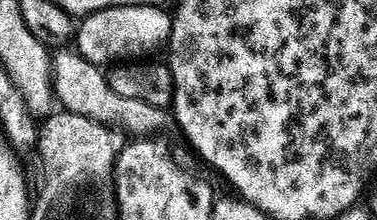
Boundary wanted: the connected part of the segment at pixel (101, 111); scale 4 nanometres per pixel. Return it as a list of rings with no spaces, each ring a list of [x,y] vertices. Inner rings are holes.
[[[55,50],[52,55],[52,74],[54,77],[54,97],[63,112],[98,119],[102,123],[109,123],[125,129],[131,136],[146,137],[151,133],[158,133],[161,127],[171,124],[171,116],[160,108],[142,103],[136,99],[125,99],[114,93],[109,87],[107,72],[101,67],[92,65],[77,50]]]

